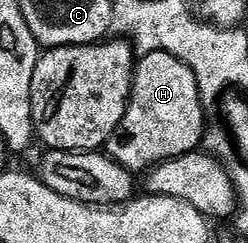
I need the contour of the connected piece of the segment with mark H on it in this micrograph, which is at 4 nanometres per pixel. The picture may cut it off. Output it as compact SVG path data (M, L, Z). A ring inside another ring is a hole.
M163 51L146 53L136 62L133 70L133 90L129 96L127 111L119 127L109 136L109 141L103 147L104 152L130 173L144 175L165 161L198 152L202 148L207 132L205 113L207 106L201 101L195 71L191 71L191 67L187 67L187 63L183 63L175 55L167 55Z

